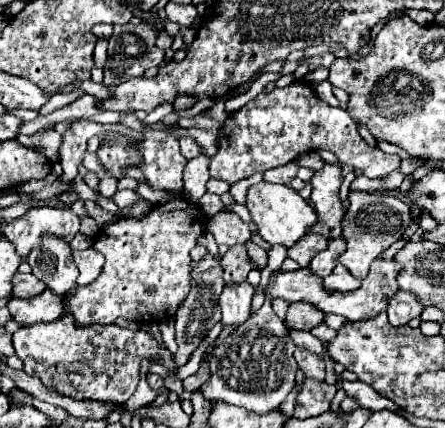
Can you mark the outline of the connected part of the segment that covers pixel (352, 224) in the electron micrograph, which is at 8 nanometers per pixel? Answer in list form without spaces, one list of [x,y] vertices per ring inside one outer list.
[[[350,191],[349,205],[344,219],[342,219],[342,237],[348,243],[346,253],[338,259],[356,279],[364,279],[370,271],[372,261],[386,251],[394,241],[402,237],[406,227],[412,221],[410,205],[404,203],[400,197],[388,195],[388,193],[362,193],[362,191]]]

